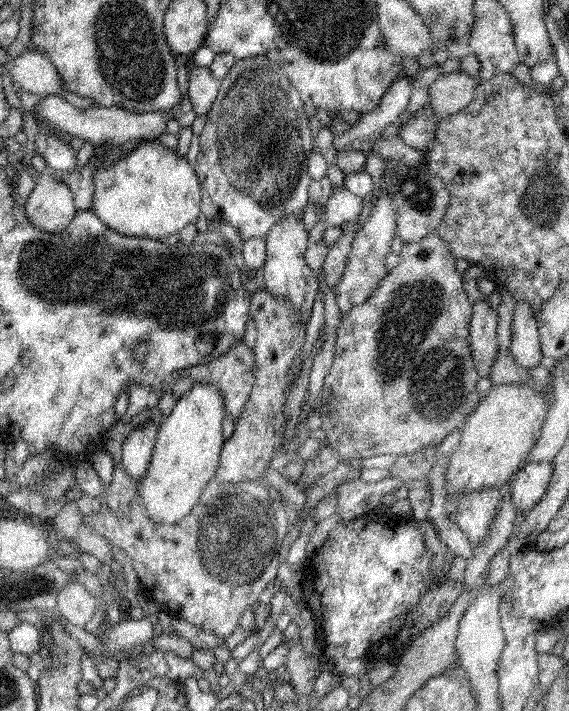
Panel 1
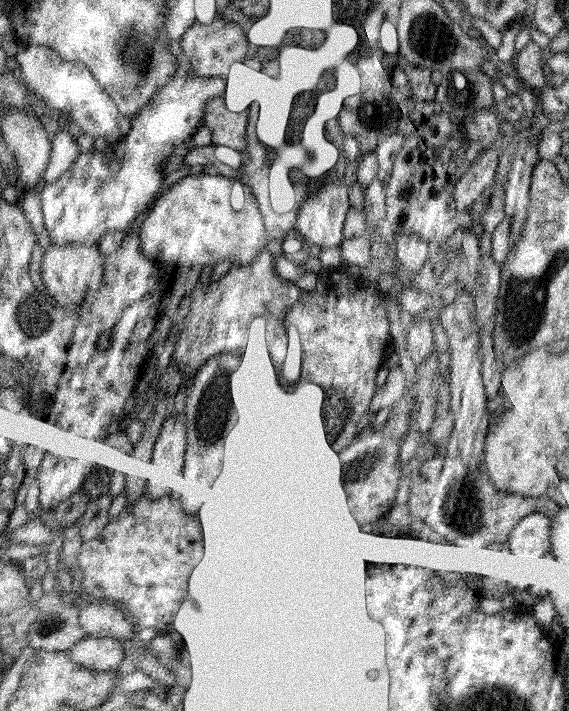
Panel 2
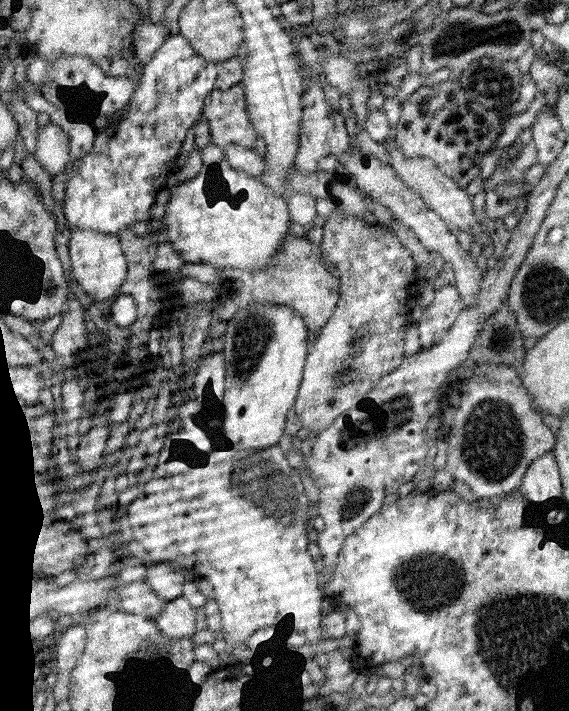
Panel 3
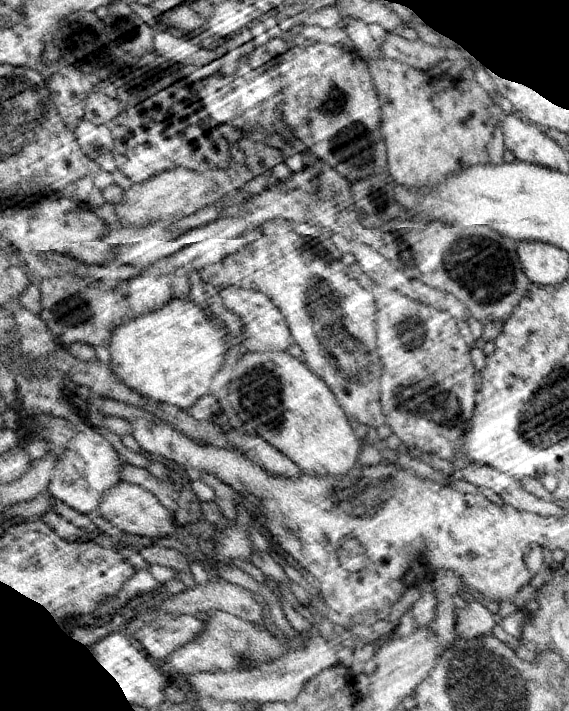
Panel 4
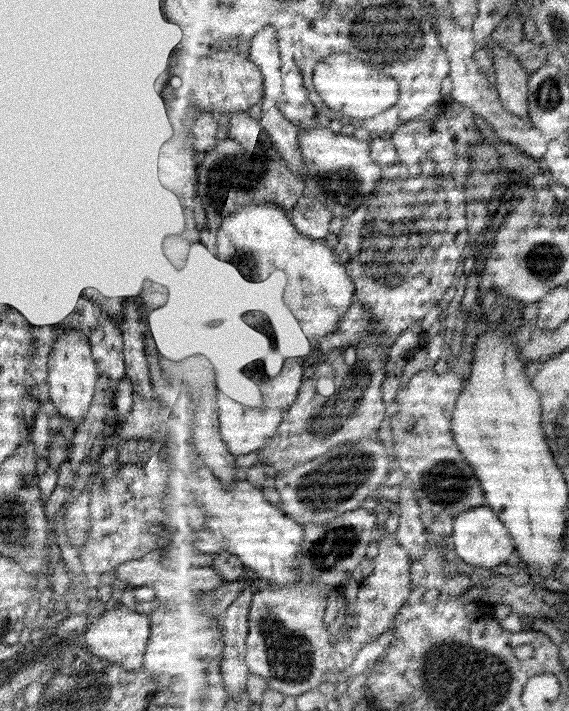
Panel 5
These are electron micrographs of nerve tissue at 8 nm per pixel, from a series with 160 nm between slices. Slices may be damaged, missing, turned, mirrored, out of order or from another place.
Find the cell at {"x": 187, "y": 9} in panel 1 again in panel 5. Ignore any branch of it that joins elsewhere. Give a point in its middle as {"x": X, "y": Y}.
{"x": 228, "y": 82}

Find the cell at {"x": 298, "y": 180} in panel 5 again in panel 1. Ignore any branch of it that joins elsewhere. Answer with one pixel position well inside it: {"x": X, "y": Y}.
{"x": 204, "y": 86}

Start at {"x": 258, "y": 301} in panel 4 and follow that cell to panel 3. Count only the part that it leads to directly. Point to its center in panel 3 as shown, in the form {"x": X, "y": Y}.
{"x": 300, "y": 277}

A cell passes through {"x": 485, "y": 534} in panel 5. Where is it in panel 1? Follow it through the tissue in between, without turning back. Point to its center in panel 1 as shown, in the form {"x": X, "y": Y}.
{"x": 529, "y": 486}

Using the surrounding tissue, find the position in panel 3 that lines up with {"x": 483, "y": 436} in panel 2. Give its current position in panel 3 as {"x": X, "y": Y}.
{"x": 507, "y": 371}

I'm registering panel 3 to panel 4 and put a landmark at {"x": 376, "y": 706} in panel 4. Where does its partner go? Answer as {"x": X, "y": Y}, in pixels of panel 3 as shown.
{"x": 70, "y": 595}

